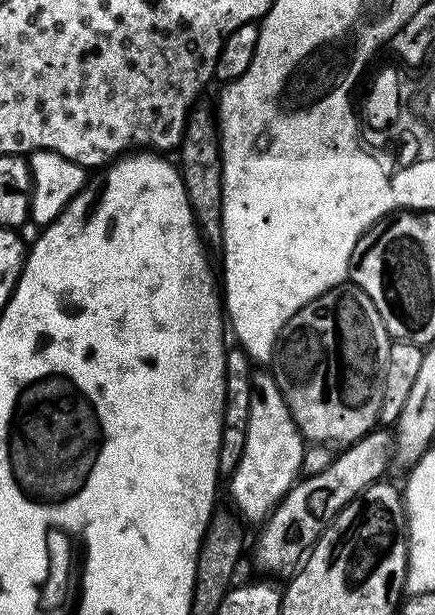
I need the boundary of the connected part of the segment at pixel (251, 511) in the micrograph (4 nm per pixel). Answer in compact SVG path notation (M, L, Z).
M255 372L250 390L252 403L248 415L248 435L244 443L244 455L236 471L228 478L228 485L230 485L230 497L234 500L233 508L247 522L261 523L286 496L286 492L292 488L294 482L299 480L298 468L302 465L304 438L290 414L290 408L277 380L271 374L269 377L266 373Z

